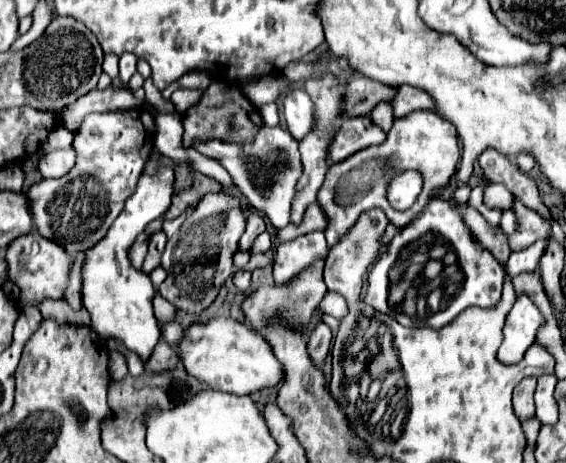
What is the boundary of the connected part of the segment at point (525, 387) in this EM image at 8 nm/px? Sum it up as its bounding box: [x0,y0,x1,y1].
[513,379,537,421]

